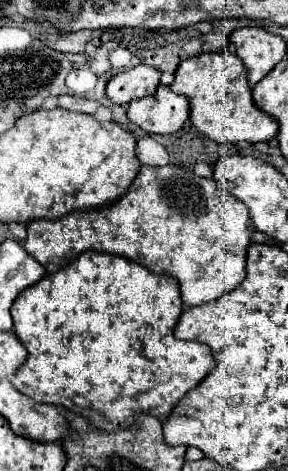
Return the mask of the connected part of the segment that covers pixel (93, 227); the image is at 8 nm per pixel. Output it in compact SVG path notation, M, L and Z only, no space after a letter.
M142 165L128 193L120 201L98 209L72 211L54 221L48 219L30 221L24 249L38 263L42 263L48 269L48 273L54 273L56 269L62 269L64 265L72 263L84 251L122 255L156 275L176 277L180 283L184 305L196 307L222 297L246 277L246 251L254 231L256 229L250 221L250 215L246 213L246 207L234 195L222 193L214 179L196 177L192 171L180 169L176 165L166 167Z

